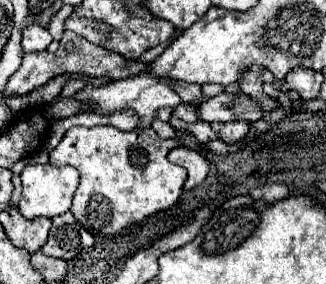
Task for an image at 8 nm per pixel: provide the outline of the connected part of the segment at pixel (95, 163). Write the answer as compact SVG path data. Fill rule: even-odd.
M74 126L70 128L62 142L49 153L49 163L55 166L70 165L74 166L80 172L80 186L74 194L72 200L72 214L74 218L88 228L88 232L92 232L94 236L98 234L118 234L124 228L142 222L144 218L168 210L172 204L176 204L176 200L182 194L184 188L184 180L186 180L186 170L172 164L166 154L172 148L179 146L180 143L175 139L160 138L156 134L156 130L146 128L144 132L138 130L130 130L130 132L122 132L116 126L94 126L94 128L86 128L86 126Z

